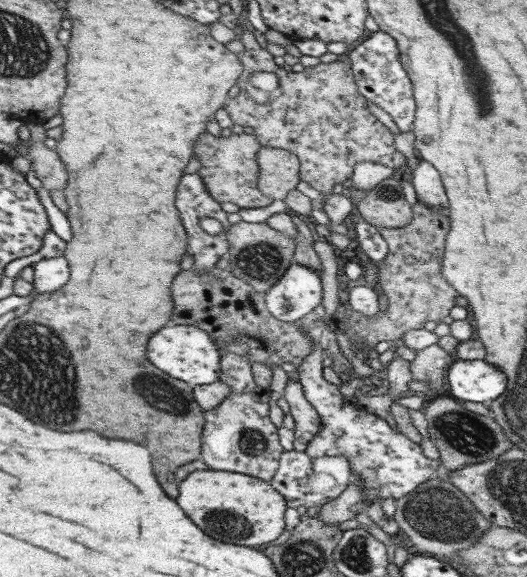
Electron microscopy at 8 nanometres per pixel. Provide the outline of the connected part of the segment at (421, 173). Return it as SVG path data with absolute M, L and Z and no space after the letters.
M421 160L410 179L414 186L417 200L427 203L433 209L449 213L449 198L440 172L427 160Z

